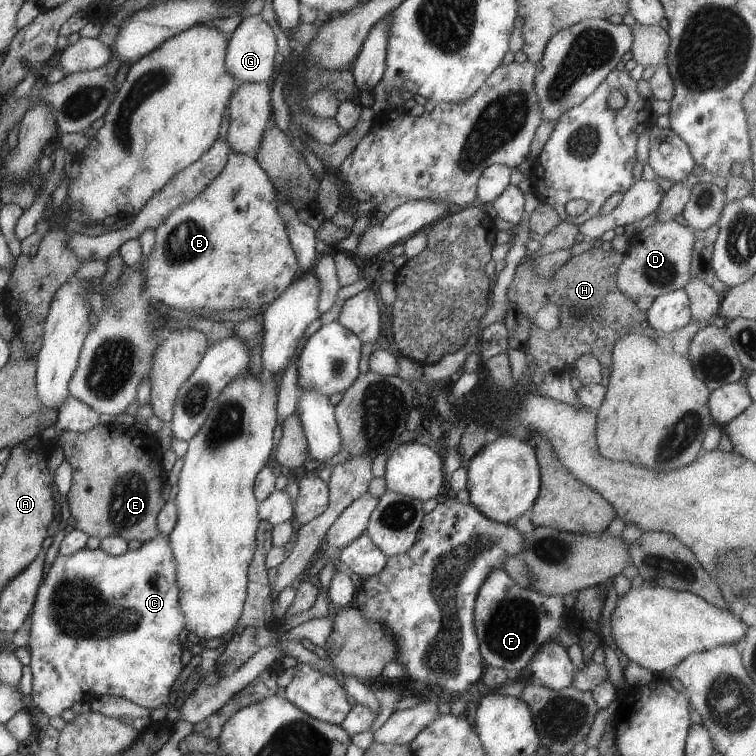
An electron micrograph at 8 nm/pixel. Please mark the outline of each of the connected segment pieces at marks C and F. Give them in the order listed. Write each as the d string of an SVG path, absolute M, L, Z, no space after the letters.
M157 534L151 540L143 543L137 550L126 551L117 557L108 556L98 549L89 550L89 548L81 548L69 555L58 554L49 566L49 570L43 578L43 583L38 587L32 610L31 624L28 630L29 641L27 643L29 655L31 655L31 662L28 666L32 673L32 690L29 698L30 702L44 715L49 718L56 717L66 708L70 708L74 702L87 703L101 696L124 699L149 711L169 703L171 685L183 668L180 658L182 649L177 636L180 630L184 628L184 619L178 608L178 589L174 582L174 561L168 546L168 536Z
M500 569L489 572L477 592L473 619L479 651L486 666L500 667L512 674L521 671L531 656L562 626L563 596L543 597L521 589Z

